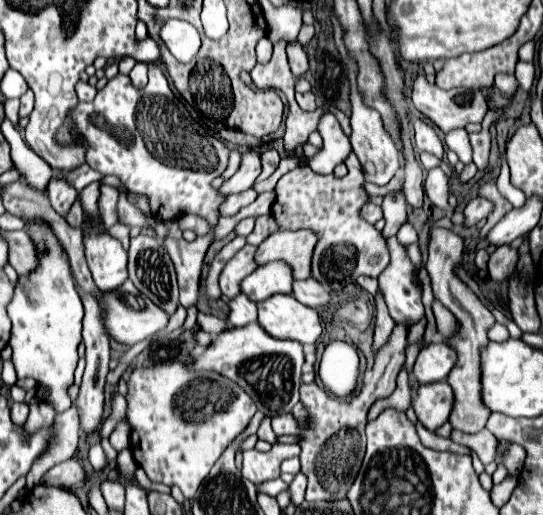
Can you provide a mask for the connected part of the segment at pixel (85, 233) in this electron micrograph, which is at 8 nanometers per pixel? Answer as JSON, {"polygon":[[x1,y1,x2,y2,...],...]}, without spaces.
{"polygon":[[90,183,88,187,84,187,80,191,80,203,84,209,84,225,82,225,82,237,84,237,84,255,86,255,86,263,92,271,92,279,98,285,100,291,114,291,116,287,120,287,126,279,126,251,122,249,120,241,116,241,102,225,102,215,100,215,100,207,98,207,98,197,100,197,100,183]]}

